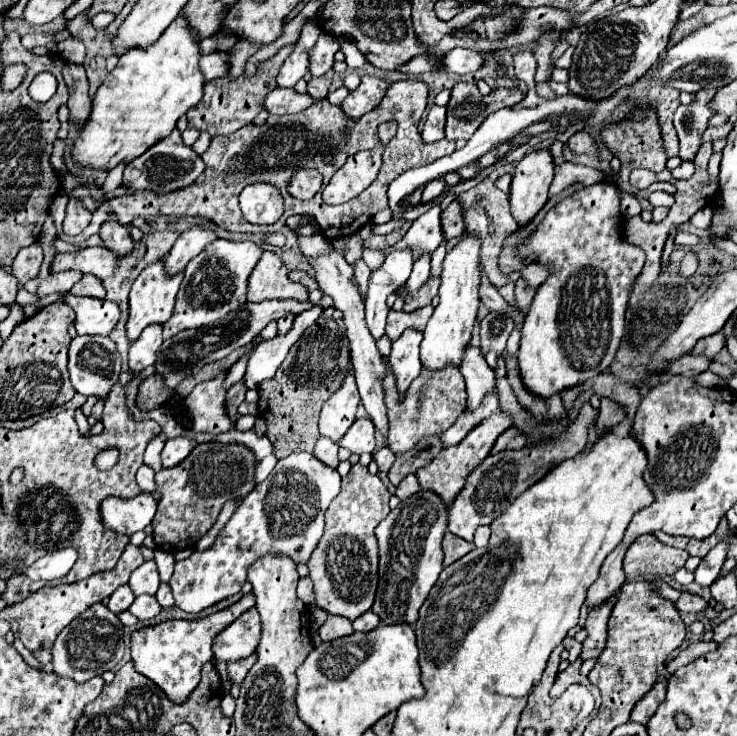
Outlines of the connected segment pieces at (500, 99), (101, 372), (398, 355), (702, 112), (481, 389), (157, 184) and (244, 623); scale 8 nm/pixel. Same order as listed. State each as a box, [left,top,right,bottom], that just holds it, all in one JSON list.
[[445,83,523,141],[69,335,121,399],[389,329,423,393],[673,89,713,161],[459,345,497,409],[123,129,205,193],[213,607,261,663]]

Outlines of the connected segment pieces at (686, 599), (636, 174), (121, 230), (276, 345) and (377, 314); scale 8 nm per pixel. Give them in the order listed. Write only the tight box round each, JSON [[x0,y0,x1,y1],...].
[[675,591,707,613],[630,169,671,190],[99,217,133,257],[245,305,323,389],[365,251,413,339]]

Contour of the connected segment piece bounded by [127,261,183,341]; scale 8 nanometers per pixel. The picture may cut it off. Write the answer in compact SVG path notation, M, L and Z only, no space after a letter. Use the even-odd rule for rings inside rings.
M155 261L143 269L143 273L133 281L131 295L129 295L129 321L127 321L127 337L135 341L141 331L151 323L165 323L173 313L175 295L179 291L179 283L183 281L183 273L177 273L175 277L169 277L169 273L163 269L163 261Z

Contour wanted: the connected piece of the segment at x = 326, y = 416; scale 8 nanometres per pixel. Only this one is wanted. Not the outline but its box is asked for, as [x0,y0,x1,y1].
[319,365,361,443]

